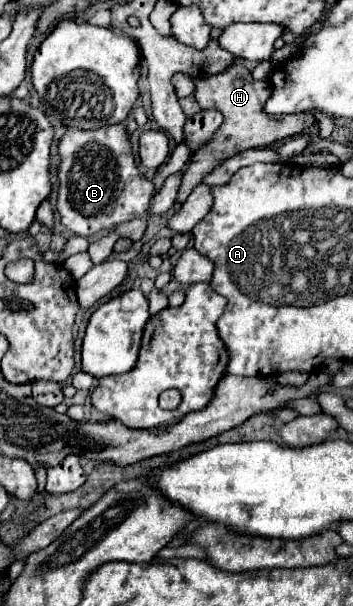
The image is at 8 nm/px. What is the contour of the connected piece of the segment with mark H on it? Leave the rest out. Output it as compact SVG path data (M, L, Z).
M232 63L228 69L224 69L218 75L210 75L210 77L196 77L194 79L194 97L196 103L200 105L200 109L216 109L224 115L224 123L222 127L216 131L214 139L202 147L192 163L186 167L180 191L178 191L178 199L180 203L186 201L186 197L190 195L190 191L202 181L202 177L214 169L222 159L228 159L240 151L246 149L254 149L254 147L268 147L274 141L280 139L288 139L294 137L306 129L312 127L312 123L316 121L312 113L294 113L294 115L268 115L264 111L264 99L268 99L268 81L254 81L250 71L240 65L240 63Z

